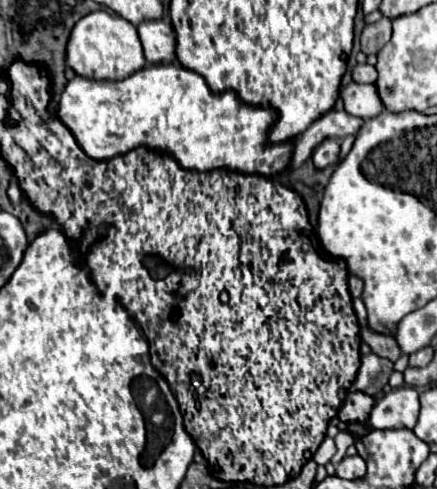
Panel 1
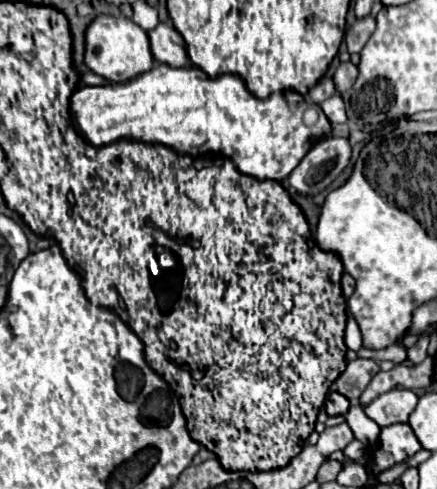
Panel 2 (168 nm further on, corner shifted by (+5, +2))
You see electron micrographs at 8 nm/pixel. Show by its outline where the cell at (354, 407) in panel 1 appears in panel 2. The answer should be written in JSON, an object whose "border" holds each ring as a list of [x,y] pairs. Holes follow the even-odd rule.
{"border":[[[330,391],[328,397],[326,397],[326,401],[324,401],[324,411],[328,415],[346,415],[348,407],[350,407],[348,399],[344,395],[336,393],[336,391]]]}

